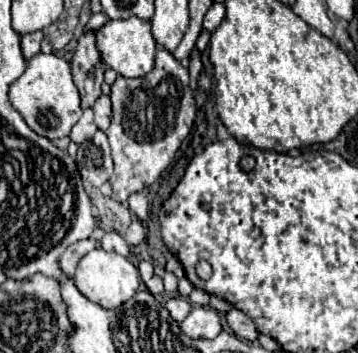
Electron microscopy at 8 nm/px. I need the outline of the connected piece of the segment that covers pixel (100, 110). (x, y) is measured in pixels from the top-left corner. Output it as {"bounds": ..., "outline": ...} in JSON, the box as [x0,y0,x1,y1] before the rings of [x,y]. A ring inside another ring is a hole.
{"bounds":[92,95,112,131],"outline":[[[100,95],[92,109],[94,109],[94,119],[96,119],[98,129],[106,131],[106,129],[108,129],[108,125],[110,125],[110,117],[112,117],[112,113],[110,113],[110,97]]]}

